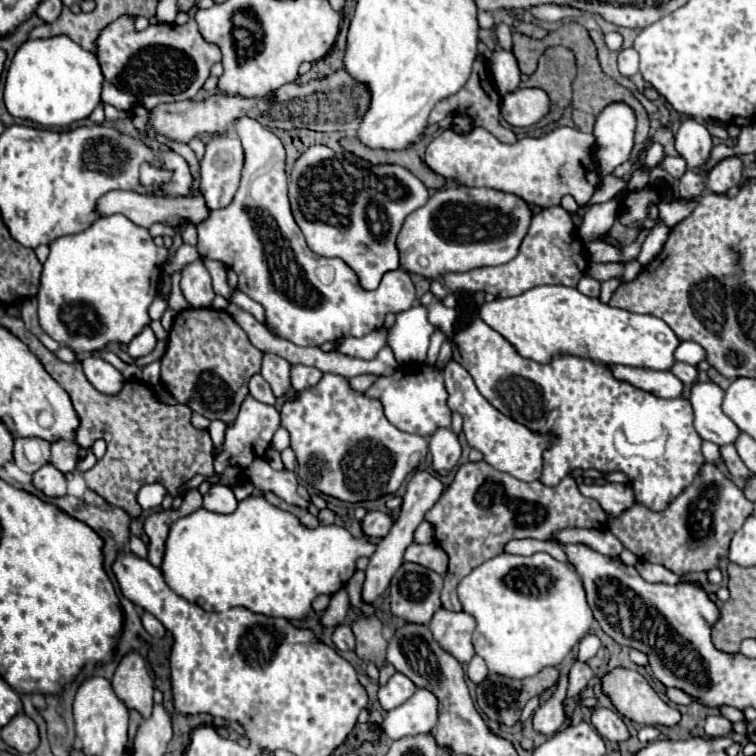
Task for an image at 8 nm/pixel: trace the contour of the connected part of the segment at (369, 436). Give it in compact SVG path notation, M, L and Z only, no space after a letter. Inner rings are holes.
M326 373L318 385L300 391L298 399L284 403L282 427L288 429L292 439L292 451L296 453L298 461L298 477L316 491L348 503L374 501L384 495L394 495L404 483L406 475L414 471L420 465L422 457L426 457L428 453L428 441L424 437L396 429L384 417L380 401L366 399L362 393L350 389L344 377L332 373Z

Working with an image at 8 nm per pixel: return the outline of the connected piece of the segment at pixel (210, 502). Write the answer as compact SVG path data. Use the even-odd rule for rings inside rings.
M214 485L206 495L204 495L204 509L212 511L212 513L234 513L236 511L236 497L232 493L230 487L226 485Z

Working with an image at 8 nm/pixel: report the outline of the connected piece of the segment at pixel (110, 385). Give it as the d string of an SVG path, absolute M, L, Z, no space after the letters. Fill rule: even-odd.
M88 355L88 357L82 359L82 365L84 365L86 379L100 393L104 393L104 395L116 395L116 393L120 393L120 389L124 385L124 377L108 361L104 361L100 357Z

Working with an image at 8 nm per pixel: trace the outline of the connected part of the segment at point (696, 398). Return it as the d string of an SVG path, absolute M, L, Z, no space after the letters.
M696 383L690 393L694 407L694 429L704 441L716 445L730 445L740 435L736 423L722 411L724 391L716 383Z

